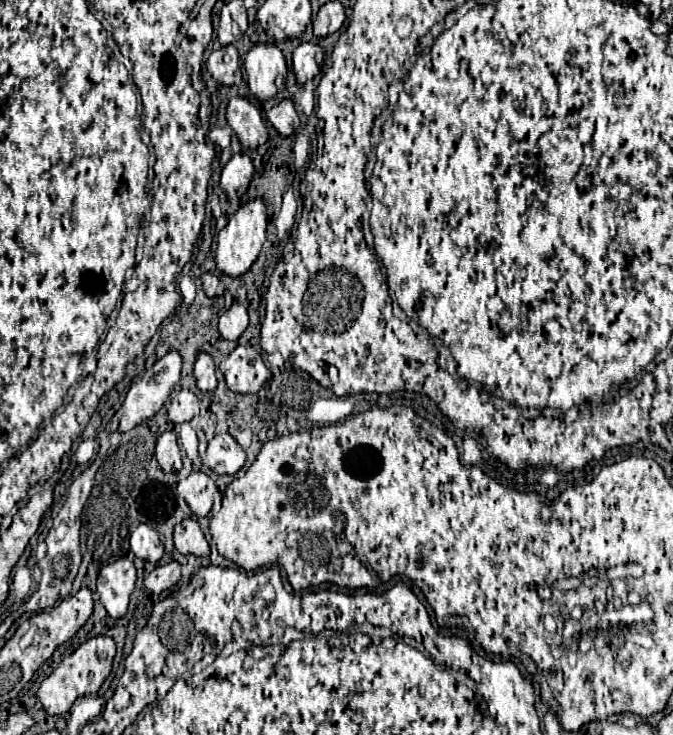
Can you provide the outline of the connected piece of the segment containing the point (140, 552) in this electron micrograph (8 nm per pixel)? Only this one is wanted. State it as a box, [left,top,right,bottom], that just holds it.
[129,525,163,563]

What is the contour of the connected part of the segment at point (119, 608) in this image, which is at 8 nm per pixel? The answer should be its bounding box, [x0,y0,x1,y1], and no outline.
[97,557,135,619]

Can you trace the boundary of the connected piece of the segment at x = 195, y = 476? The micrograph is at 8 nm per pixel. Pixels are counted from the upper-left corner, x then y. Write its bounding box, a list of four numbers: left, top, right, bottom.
[177,471,217,517]

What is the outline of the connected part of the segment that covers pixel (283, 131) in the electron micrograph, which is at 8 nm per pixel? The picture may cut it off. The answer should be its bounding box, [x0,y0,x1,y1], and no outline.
[267,99,299,137]

